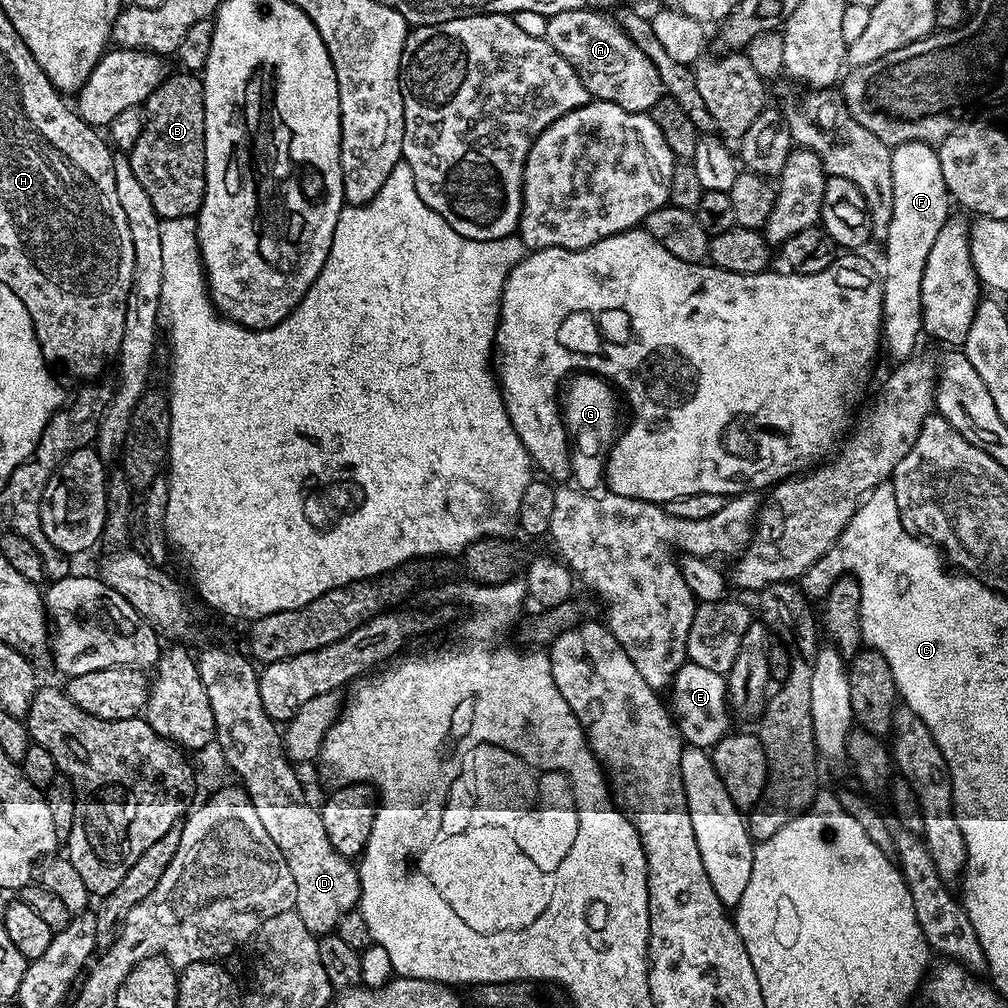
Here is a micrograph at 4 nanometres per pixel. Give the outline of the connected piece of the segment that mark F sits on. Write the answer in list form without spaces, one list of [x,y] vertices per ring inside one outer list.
[[[915,140],[892,148],[892,177],[894,178],[894,210],[884,244],[882,264],[882,344],[893,356],[893,361],[907,359],[917,351],[916,343],[924,332],[922,314],[922,274],[930,246],[938,238],[938,230],[948,221],[950,197],[942,178],[939,151],[931,144]]]

